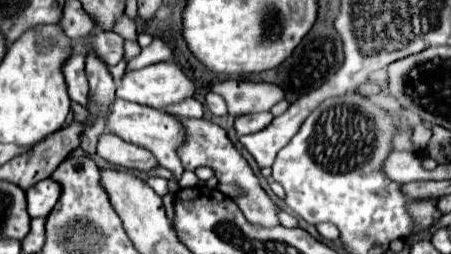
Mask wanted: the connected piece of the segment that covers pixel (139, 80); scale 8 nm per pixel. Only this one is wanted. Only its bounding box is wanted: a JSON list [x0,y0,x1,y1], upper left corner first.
[116,63,196,109]

